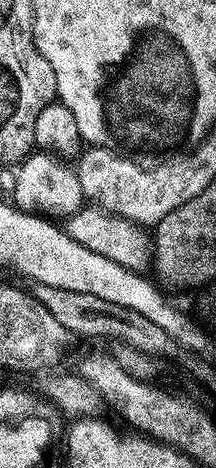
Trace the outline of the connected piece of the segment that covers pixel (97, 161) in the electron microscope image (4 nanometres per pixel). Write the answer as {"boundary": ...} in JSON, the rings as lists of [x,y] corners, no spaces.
{"boundary":[[[91,146],[80,151],[75,176],[81,182],[84,197],[94,207],[102,208],[112,216],[120,216],[140,226],[151,226],[151,216],[153,216],[151,178],[153,176],[142,163],[125,156],[118,156],[116,152]]]}

